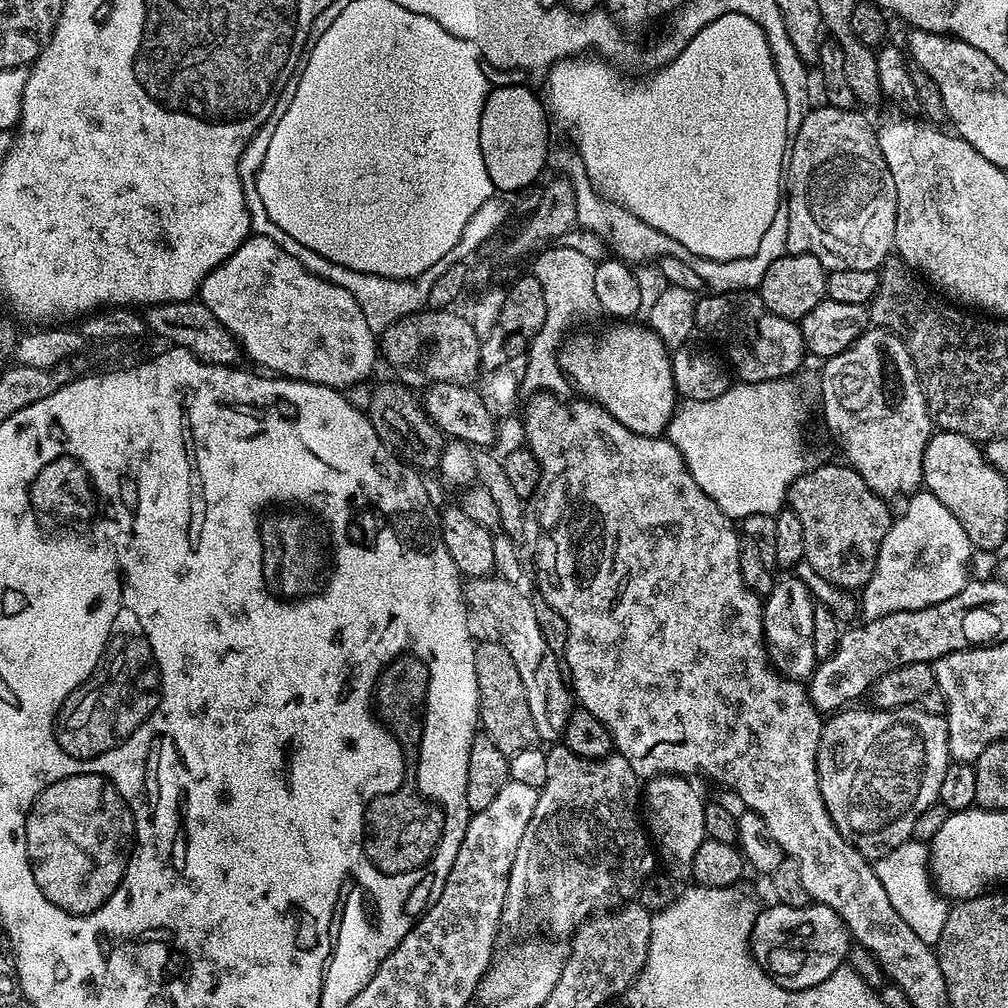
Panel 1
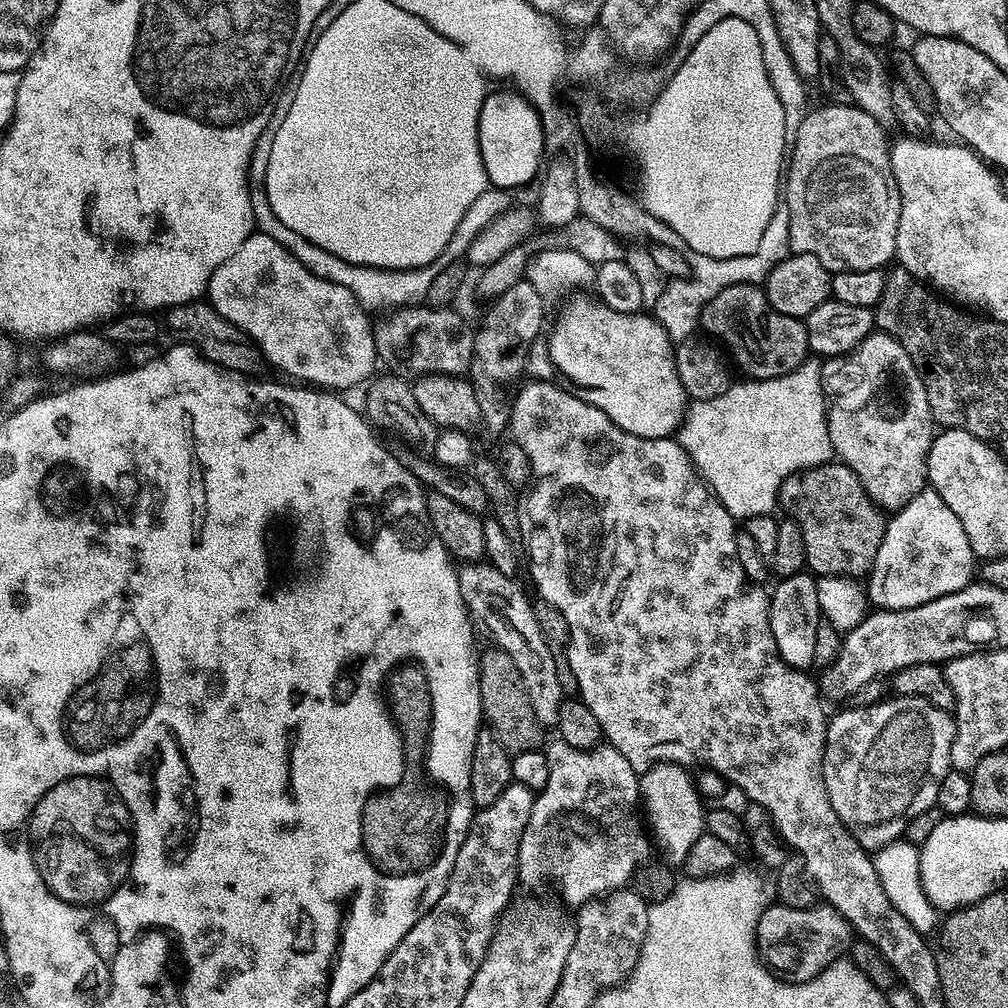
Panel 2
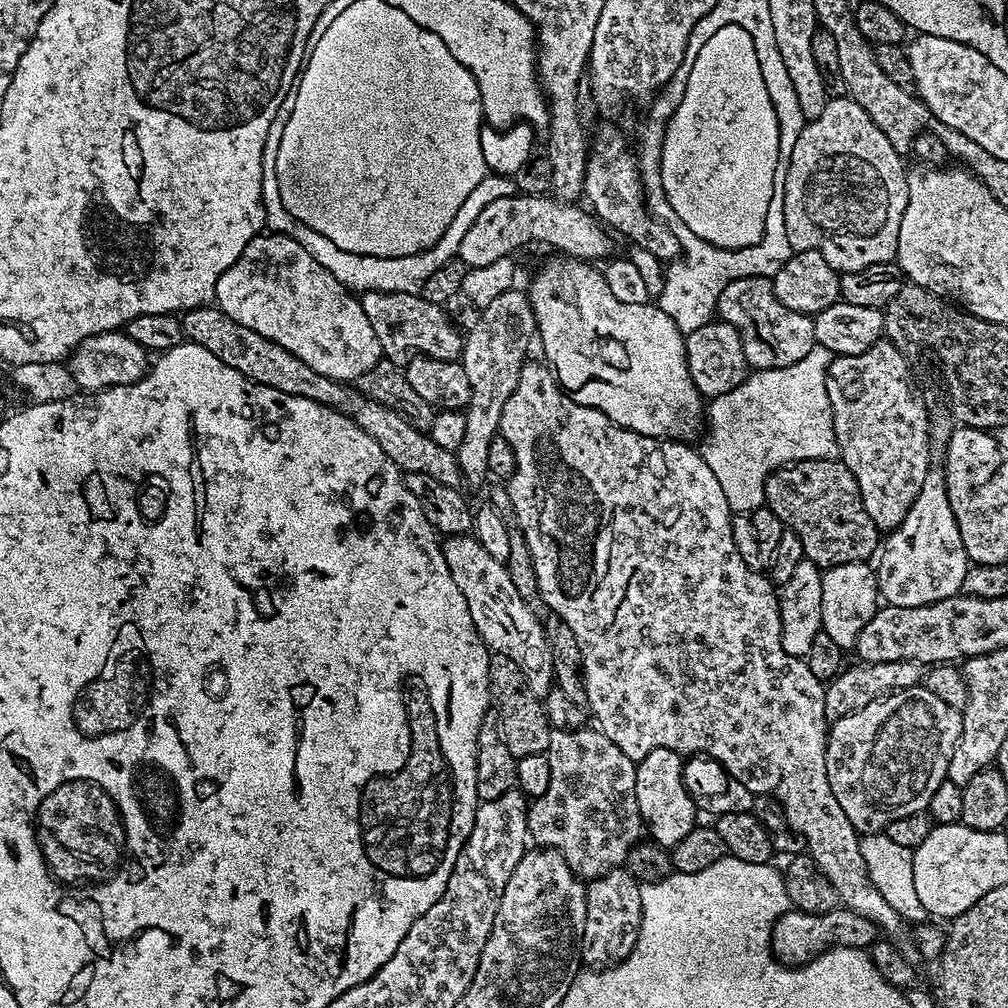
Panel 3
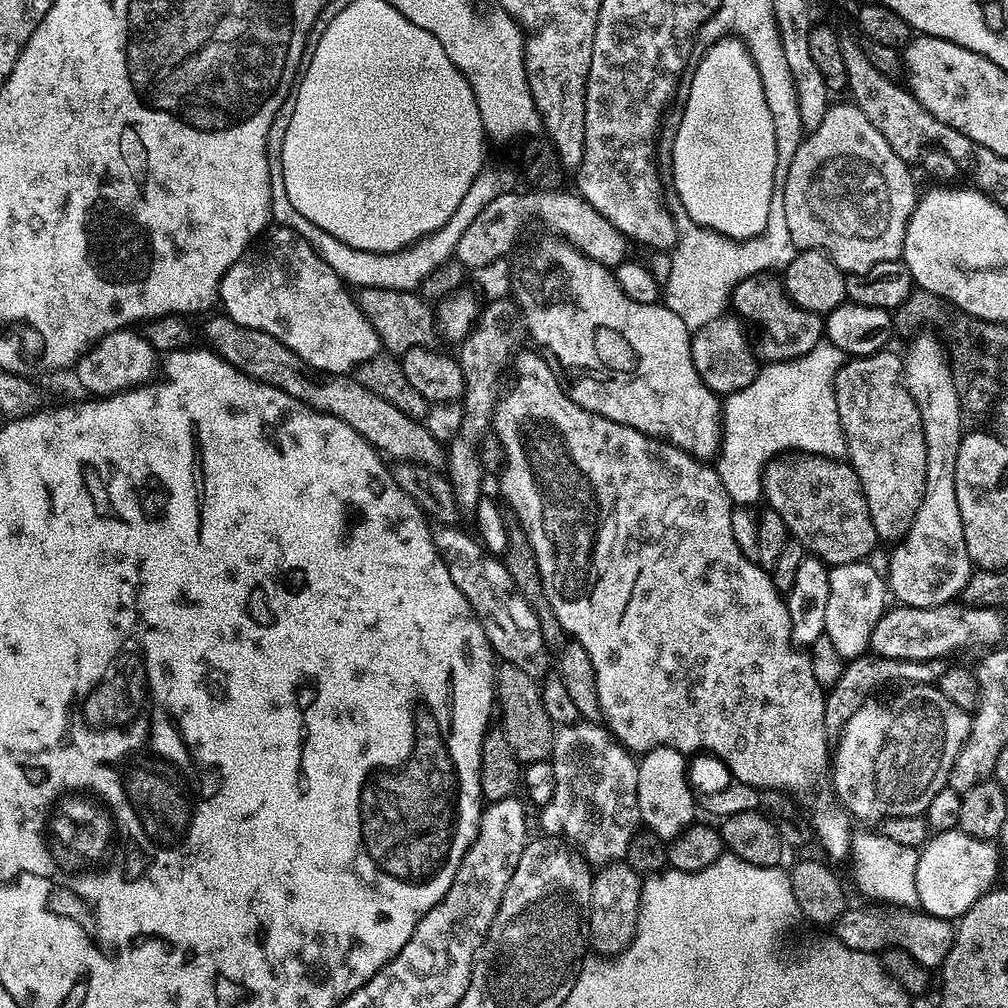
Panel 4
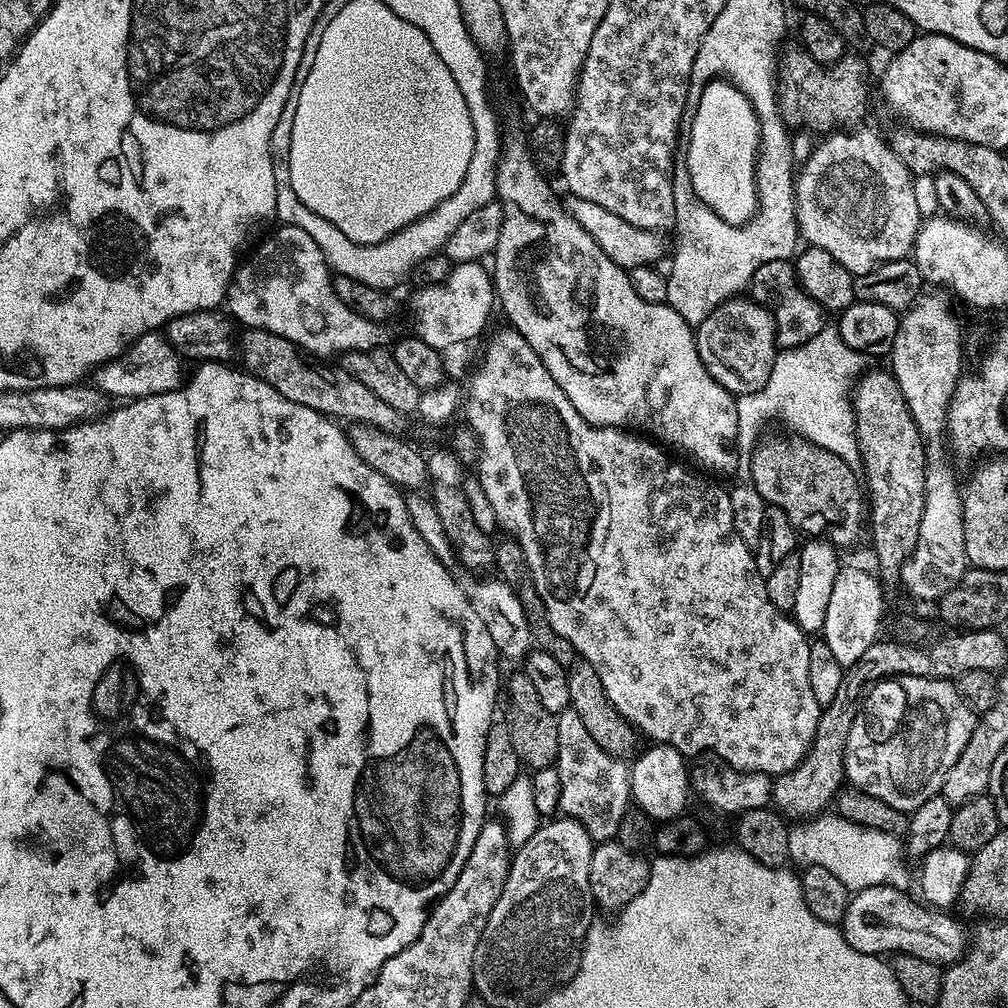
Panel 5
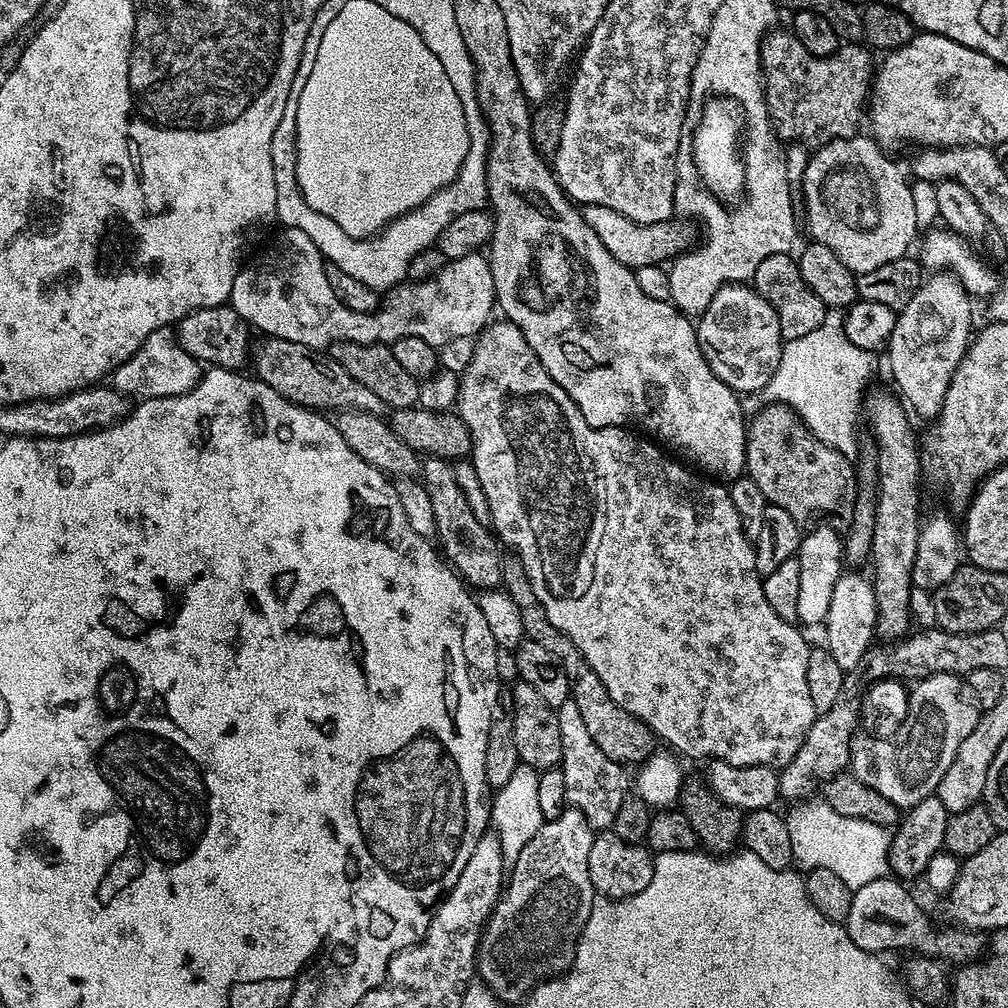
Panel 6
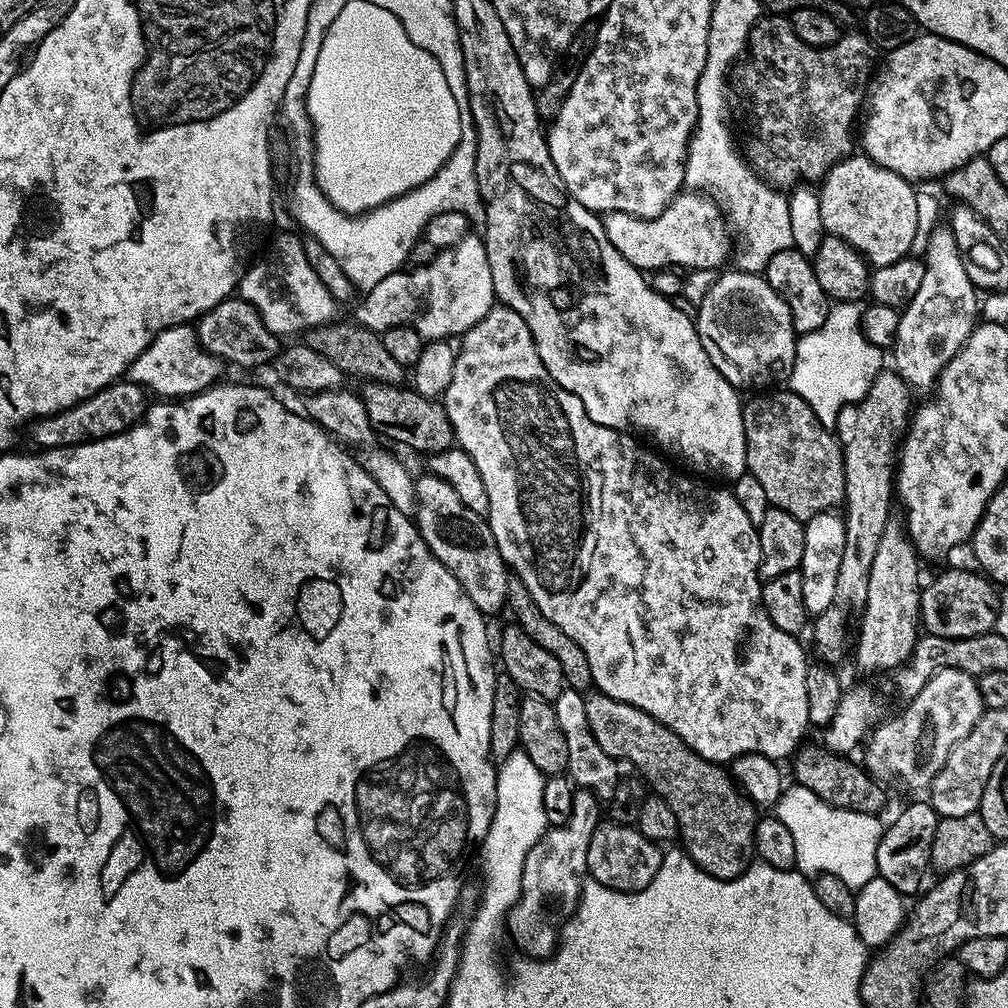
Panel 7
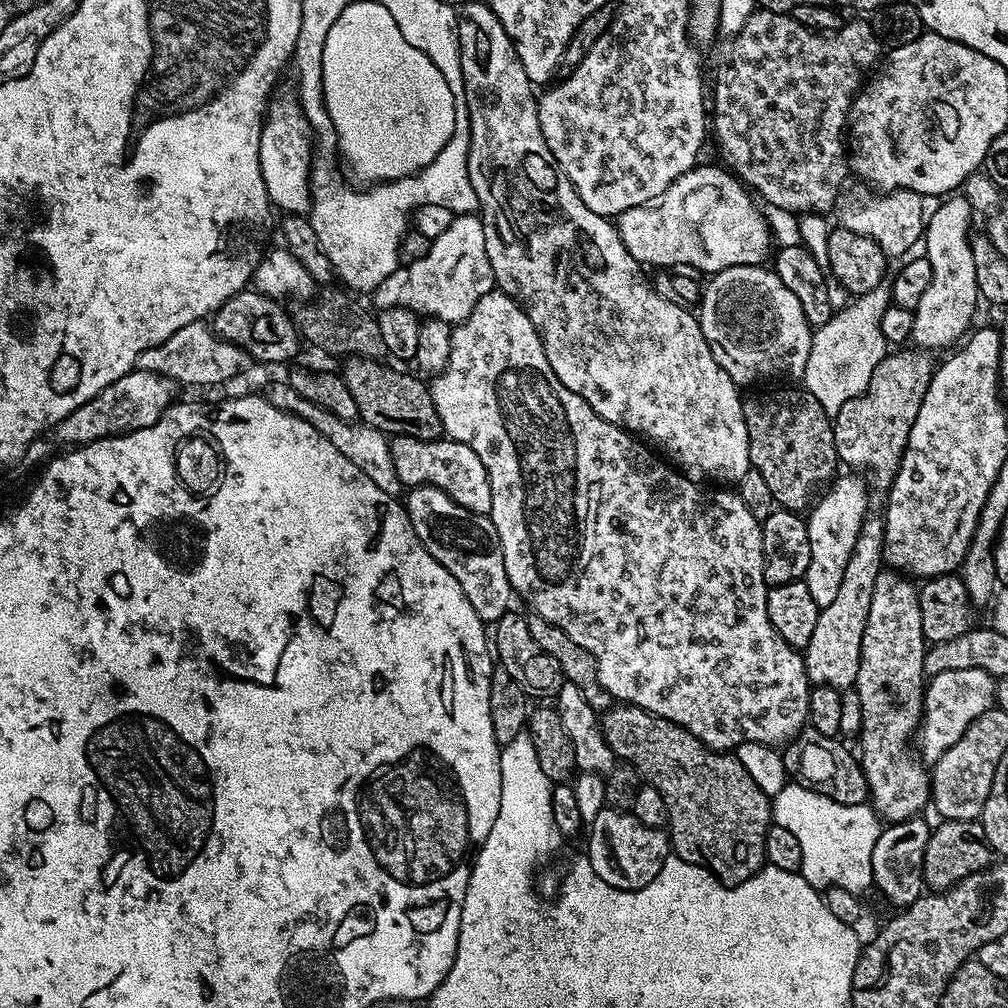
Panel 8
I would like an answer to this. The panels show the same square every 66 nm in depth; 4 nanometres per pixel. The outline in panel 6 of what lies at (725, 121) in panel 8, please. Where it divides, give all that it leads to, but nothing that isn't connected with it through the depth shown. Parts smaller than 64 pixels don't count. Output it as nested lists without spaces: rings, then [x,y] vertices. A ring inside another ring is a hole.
[[[772,30],[768,32],[764,41],[760,43],[760,67],[763,71],[764,94],[765,101],[768,103],[769,118],[772,120],[772,127],[775,128],[775,133],[779,136],[780,140],[784,142],[798,142],[807,146],[823,146],[830,143],[831,140],[849,140],[850,137],[857,135],[858,128],[855,128],[855,124],[859,122],[860,115],[863,112],[865,115],[866,105],[870,100],[870,89],[874,83],[873,53],[863,43],[850,44],[844,42],[841,43],[840,49],[834,54],[830,54],[829,56],[815,56],[814,54],[810,54],[810,50],[806,50],[806,46],[802,46],[802,42],[798,42],[798,38],[792,35],[791,31],[778,31]]]

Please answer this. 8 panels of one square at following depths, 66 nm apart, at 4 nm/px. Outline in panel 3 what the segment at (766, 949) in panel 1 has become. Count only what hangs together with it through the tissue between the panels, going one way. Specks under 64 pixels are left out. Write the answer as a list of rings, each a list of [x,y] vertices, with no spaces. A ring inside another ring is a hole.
[[[837,906],[834,911],[826,913],[825,916],[789,910],[777,918],[776,925],[772,928],[772,955],[775,956],[778,964],[799,968],[800,965],[808,963],[830,946],[868,950],[877,943],[877,940],[876,925],[871,924],[856,912],[851,912],[849,908]]]

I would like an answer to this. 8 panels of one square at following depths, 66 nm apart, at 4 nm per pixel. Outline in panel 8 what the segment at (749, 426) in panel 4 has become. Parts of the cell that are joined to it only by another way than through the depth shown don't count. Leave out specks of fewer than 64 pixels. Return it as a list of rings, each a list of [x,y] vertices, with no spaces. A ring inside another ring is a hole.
[[[882,282],[874,286],[874,290],[866,290],[866,294],[852,296],[845,308],[833,311],[813,331],[802,384],[828,413],[835,414],[850,398],[858,398],[866,392],[878,362],[889,355],[890,345],[882,334],[880,322],[891,304],[892,285]]]

